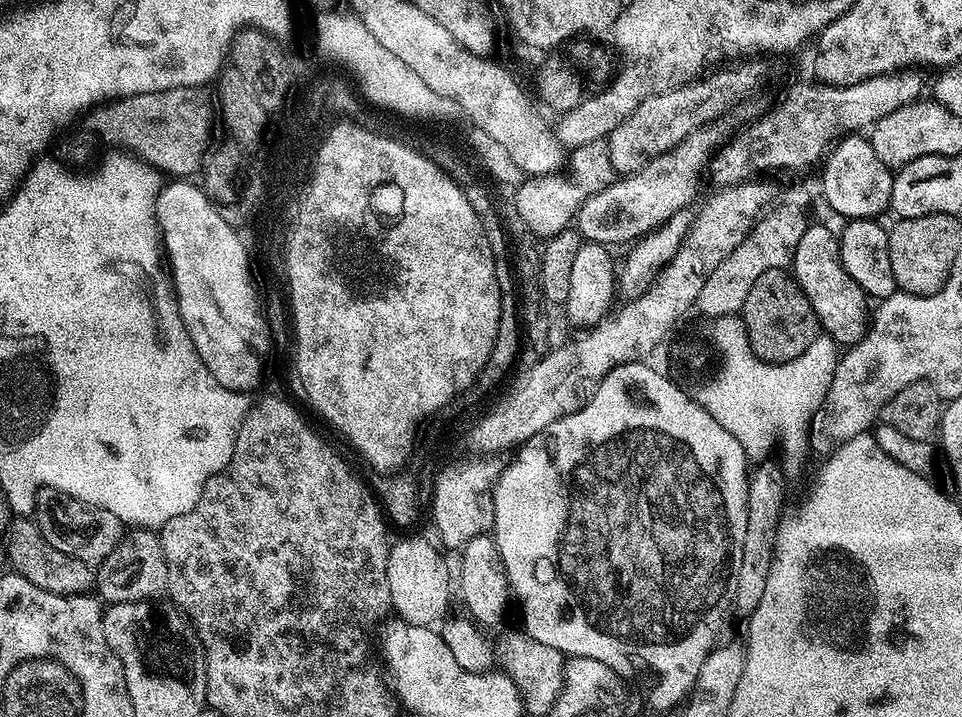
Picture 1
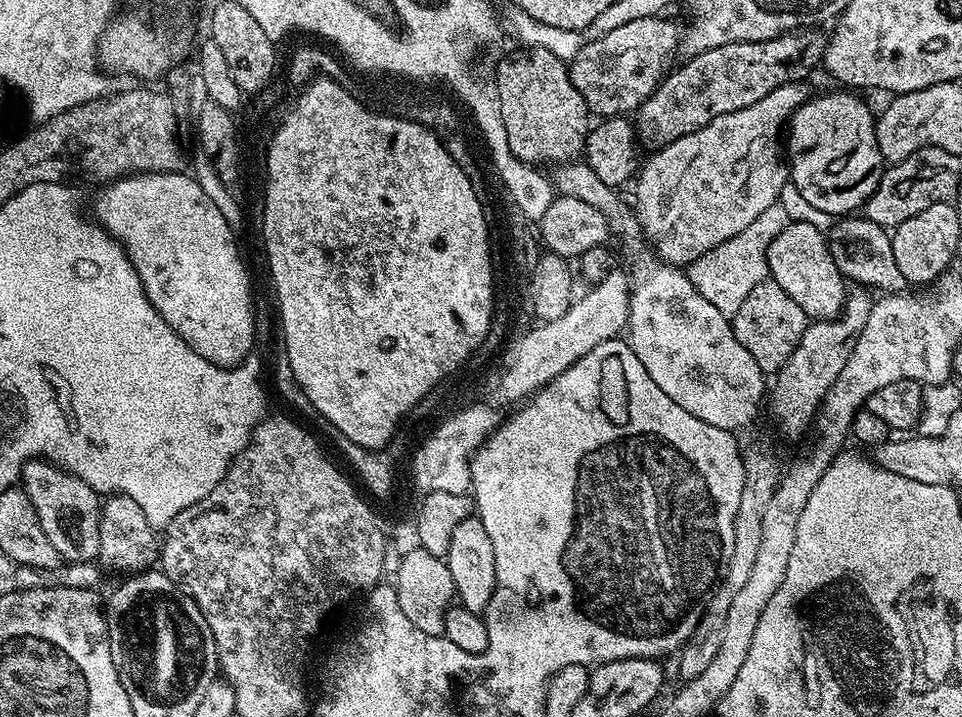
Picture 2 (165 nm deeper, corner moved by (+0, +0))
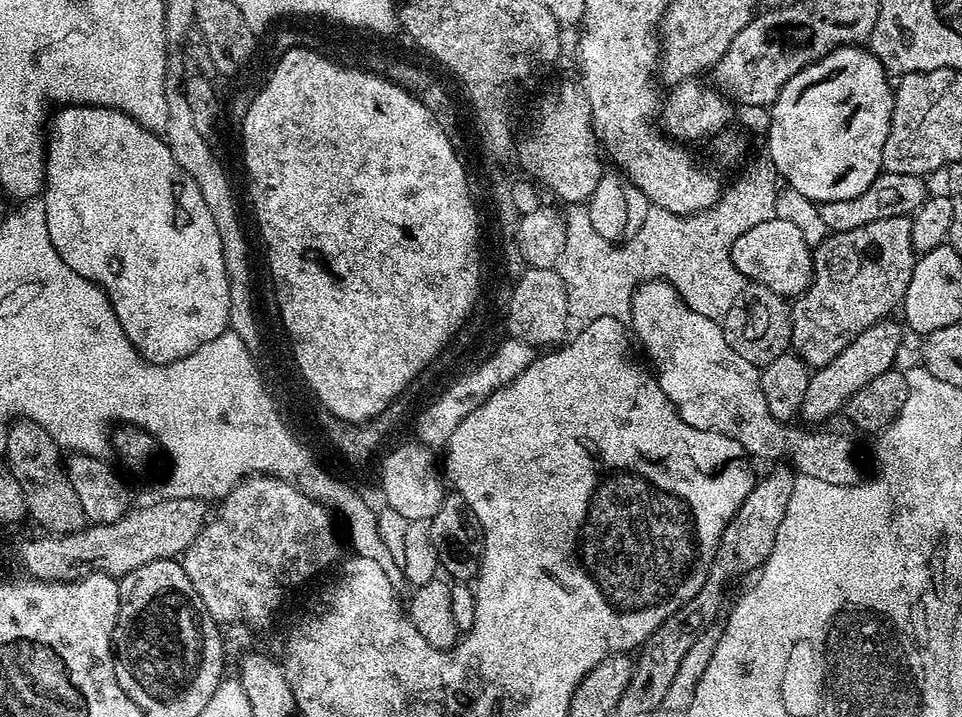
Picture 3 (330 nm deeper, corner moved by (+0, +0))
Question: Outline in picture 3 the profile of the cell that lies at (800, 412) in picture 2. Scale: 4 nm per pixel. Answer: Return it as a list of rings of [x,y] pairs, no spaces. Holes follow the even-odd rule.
[[[907,216],[898,218],[878,218],[878,222],[866,222],[866,226],[858,226],[858,230],[833,232],[823,237],[815,245],[812,253],[812,281],[808,289],[791,301],[792,310],[792,343],[795,355],[799,356],[809,369],[815,370],[826,366],[862,330],[874,326],[885,319],[892,307],[903,305],[906,286],[910,286],[910,274],[916,265],[918,253],[912,249],[910,230],[912,221]]]

